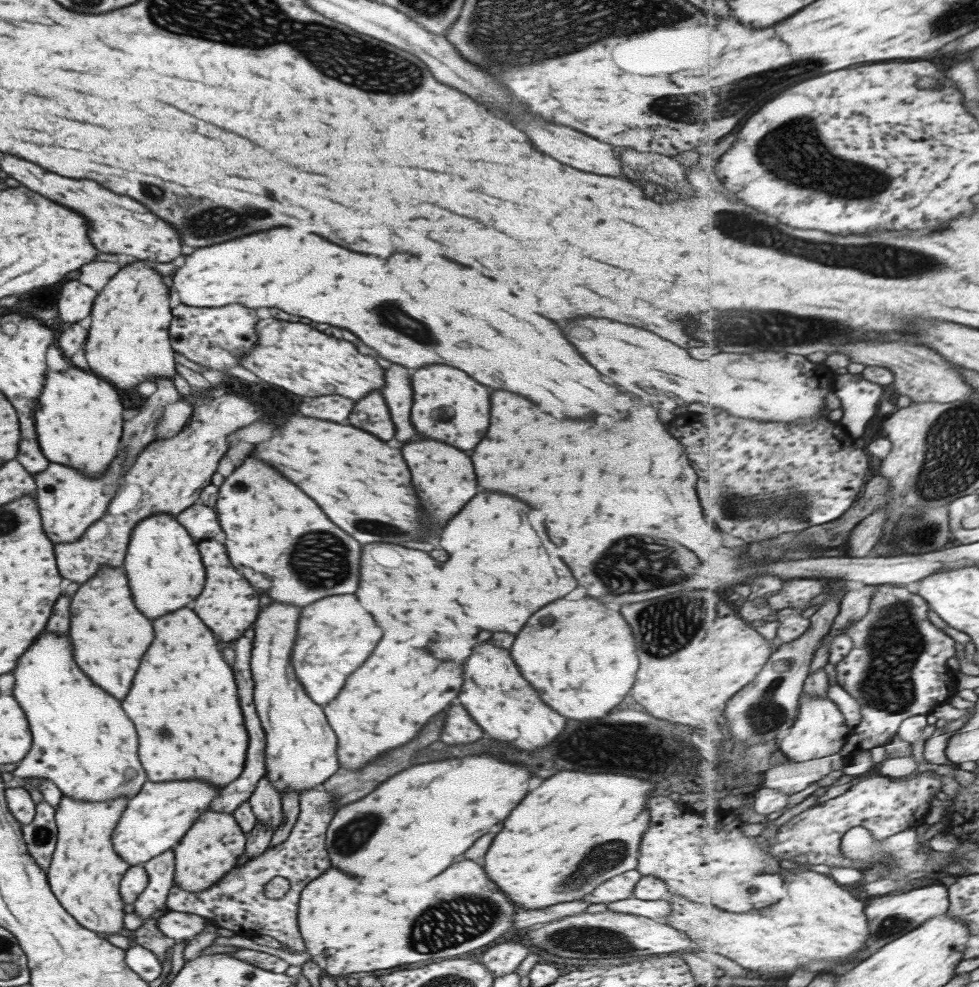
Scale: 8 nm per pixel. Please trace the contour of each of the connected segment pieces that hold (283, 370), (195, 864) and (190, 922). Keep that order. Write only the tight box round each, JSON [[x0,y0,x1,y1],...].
[[238,318,384,400],[172,811,246,894],[156,911,205,942]]

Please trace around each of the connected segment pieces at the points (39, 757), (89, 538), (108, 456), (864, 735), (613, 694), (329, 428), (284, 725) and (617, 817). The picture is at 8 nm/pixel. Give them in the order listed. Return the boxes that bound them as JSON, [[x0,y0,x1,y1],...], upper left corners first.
[[10,630,145,802],[53,389,263,584],[33,366,123,477],[763,585,957,795],[509,598,637,720],[253,416,425,544],[249,602,338,794],[485,770,653,910]]

